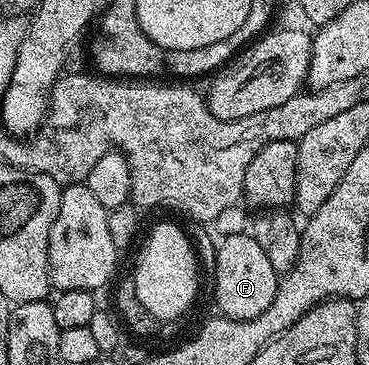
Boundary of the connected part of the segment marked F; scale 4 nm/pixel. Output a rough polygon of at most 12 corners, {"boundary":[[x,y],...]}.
{"boundary":[[251,234],[216,248],[216,304],[229,320],[258,318],[278,274]]}

